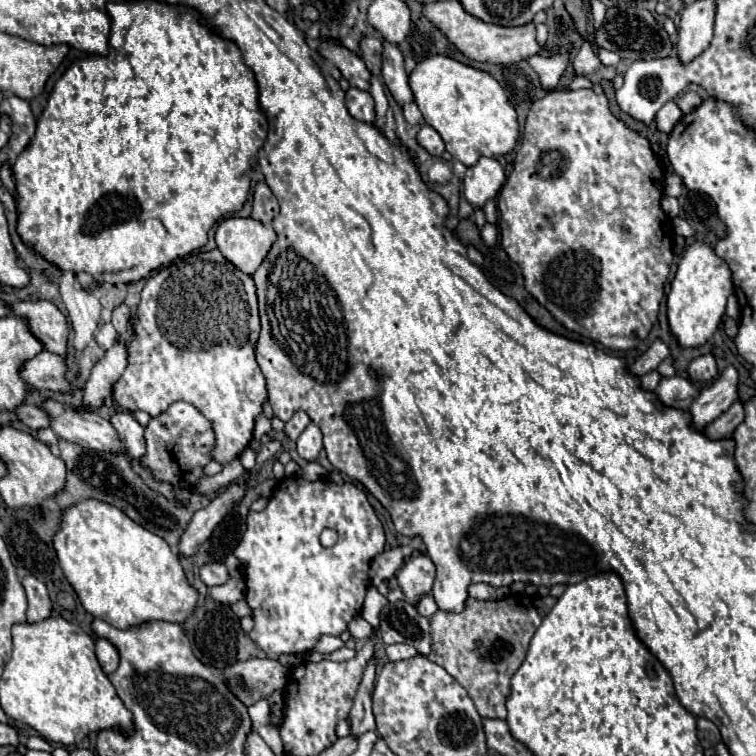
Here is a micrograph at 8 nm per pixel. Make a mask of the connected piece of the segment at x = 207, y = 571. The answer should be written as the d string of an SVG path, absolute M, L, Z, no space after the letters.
M210 562L210 564L204 564L200 568L200 578L202 582L212 588L212 586L222 586L228 582L228 570L224 564L220 562Z

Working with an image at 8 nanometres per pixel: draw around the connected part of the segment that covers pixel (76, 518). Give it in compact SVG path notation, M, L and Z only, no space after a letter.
M84 500L64 510L54 548L68 582L94 618L128 630L152 620L184 624L194 614L198 590L190 586L180 558L160 536L132 522L116 506Z

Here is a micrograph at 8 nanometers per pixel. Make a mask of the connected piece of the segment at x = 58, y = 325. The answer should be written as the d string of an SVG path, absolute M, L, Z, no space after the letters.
M10 302L10 308L14 314L24 316L28 320L32 334L36 334L40 342L44 342L48 352L66 356L68 322L52 302Z

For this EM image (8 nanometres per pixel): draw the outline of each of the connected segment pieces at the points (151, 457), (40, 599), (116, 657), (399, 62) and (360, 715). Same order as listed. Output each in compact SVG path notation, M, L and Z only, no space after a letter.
M174 402L162 414L150 418L144 428L146 454L140 458L140 464L160 482L166 482L174 488L184 488L194 492L200 478L204 478L204 466L212 460L212 450L216 444L216 434L212 422L190 402Z
M24 578L22 586L28 596L28 624L42 622L52 614L52 600L46 586L36 578Z
M106 638L96 640L96 658L106 674L112 674L120 664L120 654L118 654L116 646L112 642L108 642Z
M388 40L382 42L384 52L382 52L382 80L388 86L388 90L392 92L392 96L398 100L398 104L406 104L410 102L412 90L408 86L408 74L404 70L404 56L398 50L398 46L390 44Z
M372 656L364 668L364 676L362 676L362 682L360 682L360 688L358 688L358 694L356 694L356 700L354 700L354 706L350 710L350 720L352 720L352 734L360 736L368 730L376 730L376 724L374 724L374 716L372 716L372 700L370 700L370 694L372 694L372 688L374 688L374 676L376 676L376 656Z

